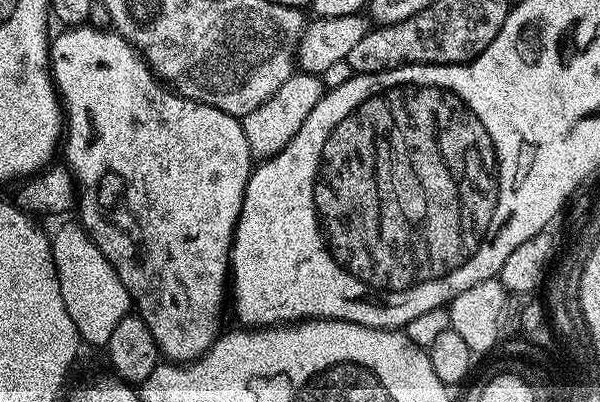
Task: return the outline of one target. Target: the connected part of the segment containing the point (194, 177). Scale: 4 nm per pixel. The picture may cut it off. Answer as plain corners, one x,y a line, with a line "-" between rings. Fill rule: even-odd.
85,24
64,28
59,32
61,34
57,38
55,35
50,42
50,61
52,80
56,84
57,94
62,99
66,123
62,131
62,158
64,154
63,161
76,180
78,221
94,240
94,244
98,244
102,256
106,256
106,260
110,260
110,264
118,272
118,280
122,280
122,284
127,288
128,298
136,301
135,313
139,314
146,328
150,328
150,336
154,336
161,355
172,364
194,362
203,358
222,330
220,313
223,312
224,306
226,310
226,291
230,286
232,239
236,237
236,221
242,212
248,177
254,169
254,159
246,142
241,119
230,116
210,104
195,102
173,92
153,74
144,60
144,55
111,28
97,30

